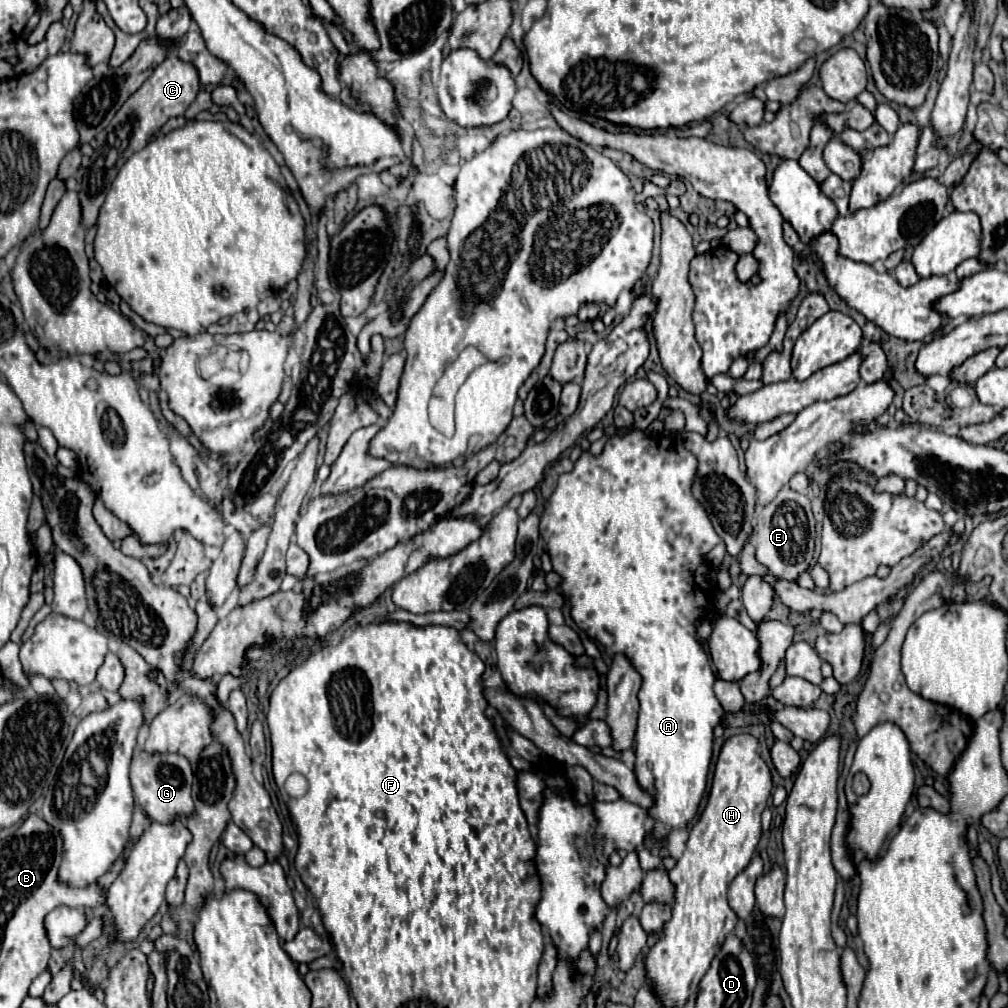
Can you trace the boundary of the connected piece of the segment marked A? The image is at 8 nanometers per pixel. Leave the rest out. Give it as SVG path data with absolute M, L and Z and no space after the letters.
M631 429L631 431L627 431L627 435L611 437L605 443L603 453L597 455L597 457L591 455L591 451L581 453L581 457L575 461L573 471L563 473L559 477L553 495L545 501L545 509L543 509L541 525L539 525L541 537L545 541L549 557L551 557L553 571L561 577L559 589L571 605L571 617L577 623L577 627L583 629L595 643L601 643L609 657L615 657L619 653L625 655L643 679L641 689L639 689L639 721L637 721L637 737L635 737L635 757L637 757L635 773L637 773L639 785L645 791L649 791L651 797L655 799L655 807L649 811L649 815L655 819L655 831L653 831L655 837L665 837L669 833L669 829L687 825L693 819L693 815L697 813L699 801L701 801L705 785L707 785L707 773L709 773L709 763L711 763L711 747L713 747L713 729L715 729L715 725L721 723L721 719L725 715L725 711L719 705L719 701L715 697L715 691L713 691L713 685L715 685L717 677L711 669L709 655L703 649L703 643L697 639L697 621L705 611L709 611L709 607L715 601L715 593L717 593L715 583L709 579L711 569L709 569L705 557L721 539L715 533L705 509L701 507L701 503L691 493L695 475L697 475L697 457L685 447L683 439L679 439L679 437L653 437L653 435L645 435L645 431L641 431L641 429Z

